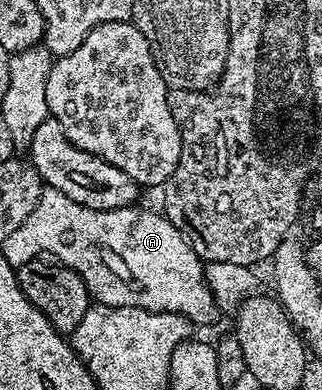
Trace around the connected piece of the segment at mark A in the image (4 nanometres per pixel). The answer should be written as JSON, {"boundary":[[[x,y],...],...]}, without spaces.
{"boundary":[[[42,188],[39,203],[35,203],[35,211],[27,215],[19,229],[37,229],[33,237],[37,237],[37,241],[45,241],[45,253],[41,249],[25,249],[25,253],[21,253],[21,265],[48,255],[69,269],[74,269],[83,279],[90,298],[100,305],[139,307],[156,313],[181,314],[196,326],[211,324],[217,317],[216,294],[204,278],[201,258],[164,212],[152,213],[149,209],[137,208],[128,205],[122,209],[92,209],[75,203],[75,199],[67,199],[63,191]]]}

